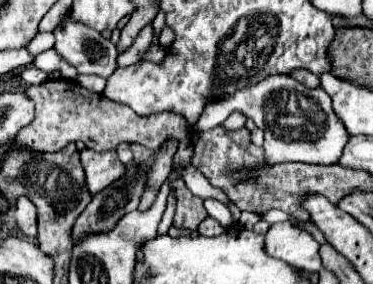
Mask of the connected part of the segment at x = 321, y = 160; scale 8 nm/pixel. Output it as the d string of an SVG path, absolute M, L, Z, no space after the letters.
M275 74L269 76L265 80L261 80L255 86L247 86L243 90L237 90L233 98L223 100L223 102L213 102L215 106L206 106L203 114L199 118L199 122L192 126L194 132L201 132L221 125L221 122L233 112L239 110L243 112L247 118L251 118L255 122L257 128L261 128L265 132L265 144L263 144L263 152L265 152L265 162L269 166L273 164L281 164L281 162L307 162L307 164L335 164L339 160L339 154L343 150L343 146L347 144L347 130L345 126L339 122L339 118L335 116L333 108L331 108L331 98L323 88L305 88L303 84L299 84L295 78L291 78L289 74Z

